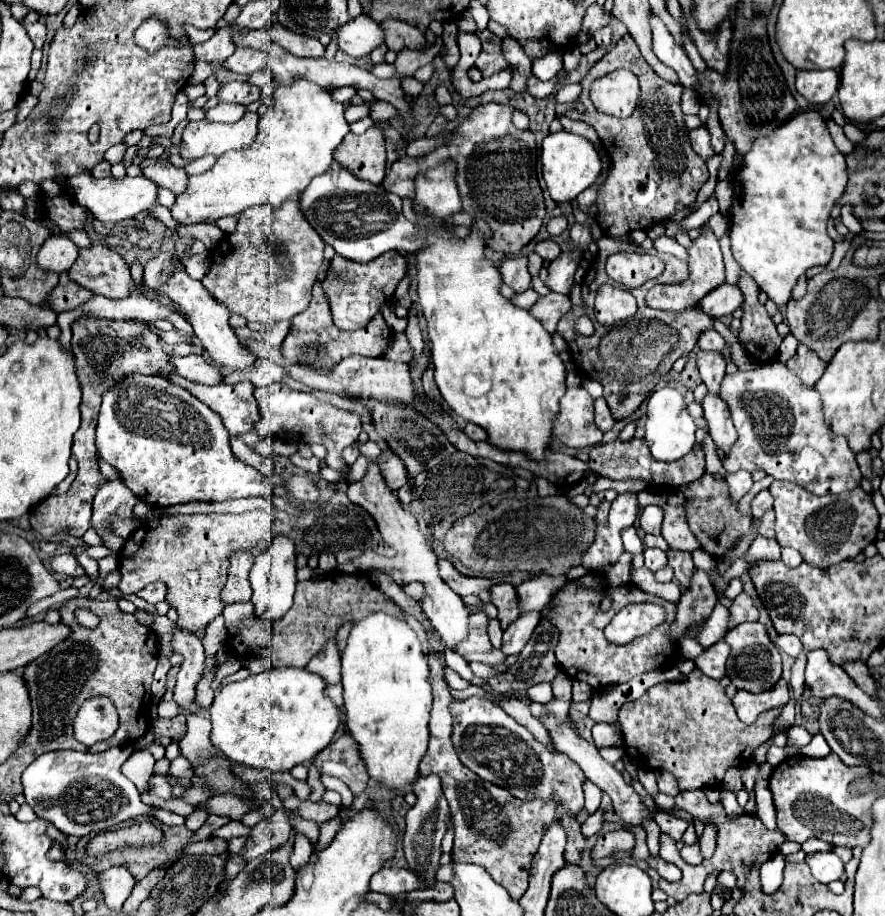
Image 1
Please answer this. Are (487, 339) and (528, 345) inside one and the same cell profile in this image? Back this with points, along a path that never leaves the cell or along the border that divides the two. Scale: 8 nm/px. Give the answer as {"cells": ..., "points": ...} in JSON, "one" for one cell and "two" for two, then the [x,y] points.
{"cells":"one","points":[[507,343]]}

